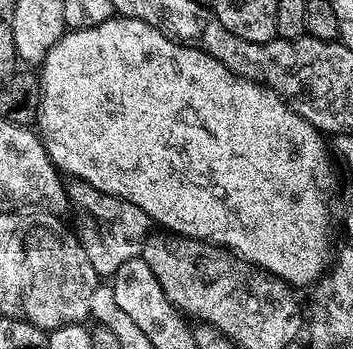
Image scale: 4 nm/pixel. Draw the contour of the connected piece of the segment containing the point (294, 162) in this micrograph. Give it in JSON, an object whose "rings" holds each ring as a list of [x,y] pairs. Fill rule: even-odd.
{"rings":[[[115,17],[104,21],[98,27],[79,27],[63,34],[58,43],[40,64],[40,94],[36,131],[46,146],[46,156],[59,172],[74,175],[75,180],[87,183],[97,191],[120,197],[140,209],[155,224],[167,232],[187,239],[205,239],[227,247],[235,255],[246,259],[256,268],[270,271],[277,279],[302,287],[312,279],[317,280],[327,270],[326,254],[330,251],[330,207],[326,204],[326,182],[330,179],[330,163],[326,160],[326,143],[323,132],[304,121],[290,108],[286,100],[271,91],[269,87],[255,83],[244,75],[232,73],[216,57],[198,47],[187,47],[176,43],[164,33],[144,21]]]}

